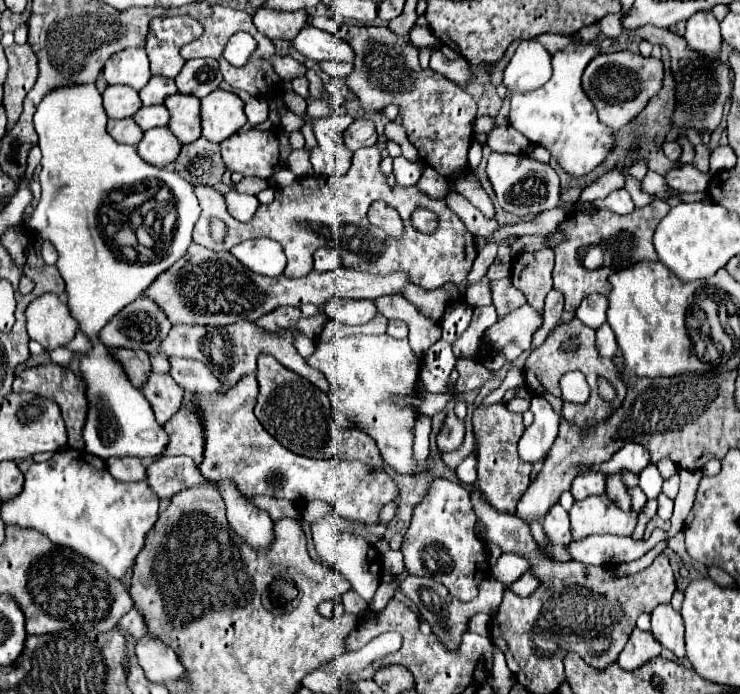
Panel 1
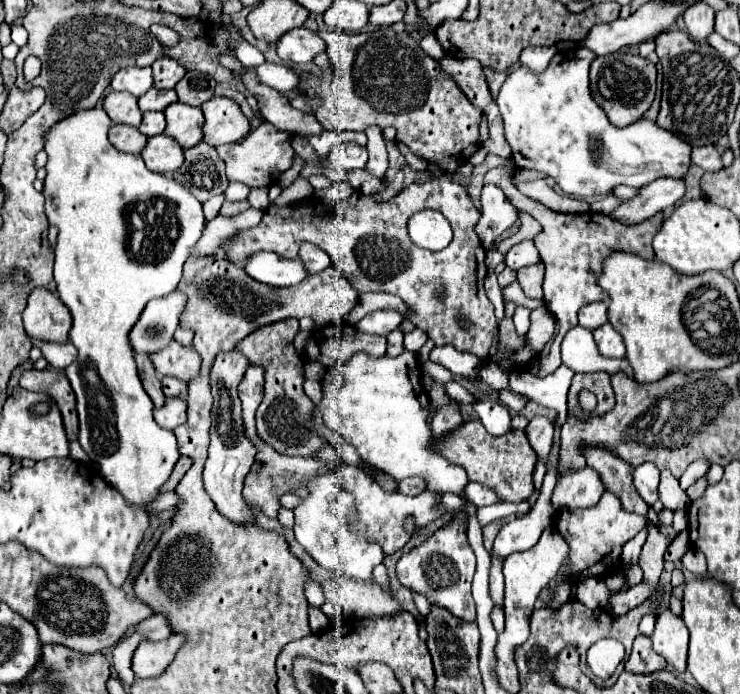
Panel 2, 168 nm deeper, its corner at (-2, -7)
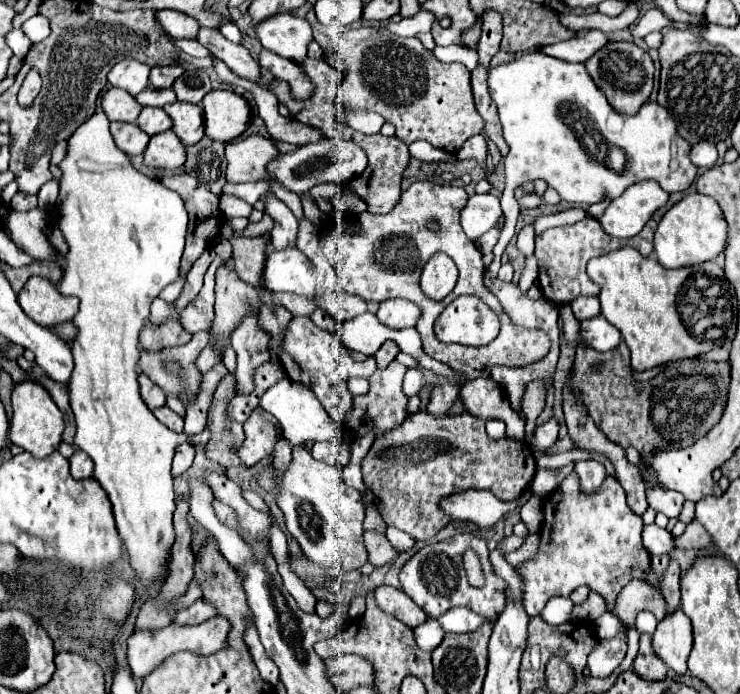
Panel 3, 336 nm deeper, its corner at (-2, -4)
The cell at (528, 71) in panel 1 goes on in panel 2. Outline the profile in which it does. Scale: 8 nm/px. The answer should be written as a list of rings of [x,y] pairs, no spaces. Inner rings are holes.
[[[556,46],[549,47],[528,47],[520,54],[520,64],[528,66],[534,72],[540,72],[548,67],[550,60],[557,53]]]

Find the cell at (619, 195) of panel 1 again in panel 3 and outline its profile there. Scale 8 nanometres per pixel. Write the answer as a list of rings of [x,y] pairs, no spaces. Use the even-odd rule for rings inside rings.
[[[700,141],[696,145],[692,145],[690,151],[690,159],[696,167],[712,167],[718,161],[718,151],[714,143],[708,141]]]

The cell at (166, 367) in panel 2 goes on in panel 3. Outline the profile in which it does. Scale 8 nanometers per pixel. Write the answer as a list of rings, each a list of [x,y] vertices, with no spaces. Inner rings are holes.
[[[178,319],[162,325],[162,327],[152,327],[152,325],[144,325],[144,329],[140,331],[140,345],[144,351],[156,351],[156,349],[164,349],[164,347],[178,347],[188,343],[188,339],[192,339],[190,333],[184,331],[184,327],[180,325]]]

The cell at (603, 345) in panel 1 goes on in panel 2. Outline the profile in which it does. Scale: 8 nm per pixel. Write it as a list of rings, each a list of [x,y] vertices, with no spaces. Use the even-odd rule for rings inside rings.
[[[608,322],[594,330],[594,340],[596,340],[602,356],[606,356],[606,358],[624,358],[626,348],[624,348],[622,336]]]

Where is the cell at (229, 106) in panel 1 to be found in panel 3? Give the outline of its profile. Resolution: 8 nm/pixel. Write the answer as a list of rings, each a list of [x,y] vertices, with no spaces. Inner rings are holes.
[[[210,91],[202,99],[206,137],[228,143],[244,133],[250,123],[250,105],[234,91]]]

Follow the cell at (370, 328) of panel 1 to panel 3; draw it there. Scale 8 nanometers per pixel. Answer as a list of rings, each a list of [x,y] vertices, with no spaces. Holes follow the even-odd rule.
[[[294,317],[286,328],[286,339],[280,349],[280,359],[282,363],[288,363],[290,359],[300,367],[300,383],[310,387],[326,413],[342,423],[344,415],[352,407],[352,393],[346,391],[346,379],[350,377],[364,377],[368,379],[376,371],[376,359],[374,355],[368,355],[362,361],[352,359],[342,343],[336,341],[336,335],[322,331],[309,317]]]

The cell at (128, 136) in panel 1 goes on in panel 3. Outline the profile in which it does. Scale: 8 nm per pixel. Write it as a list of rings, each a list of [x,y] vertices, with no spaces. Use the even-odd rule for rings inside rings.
[[[112,123],[110,133],[116,147],[126,155],[140,155],[150,141],[150,137],[144,135],[144,131],[136,127],[136,123]]]

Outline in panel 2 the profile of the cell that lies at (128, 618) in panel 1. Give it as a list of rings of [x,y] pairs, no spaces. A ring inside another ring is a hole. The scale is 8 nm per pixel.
[[[156,614],[148,618],[148,622],[140,622],[136,628],[146,636],[146,640],[164,640],[172,636],[172,626],[164,614]]]

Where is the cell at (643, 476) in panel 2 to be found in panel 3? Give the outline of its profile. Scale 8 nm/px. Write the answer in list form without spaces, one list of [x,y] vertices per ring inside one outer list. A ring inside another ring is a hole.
[[[664,485],[648,487],[646,489],[646,497],[648,497],[648,503],[650,503],[652,509],[666,513],[670,519],[678,517],[680,507],[684,503],[684,495],[672,491],[672,489],[666,489]]]

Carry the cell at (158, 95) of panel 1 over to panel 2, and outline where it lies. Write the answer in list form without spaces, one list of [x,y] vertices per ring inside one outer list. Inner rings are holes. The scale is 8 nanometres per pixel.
[[[150,88],[144,96],[138,98],[138,108],[142,112],[148,112],[148,110],[164,110],[172,102],[178,102],[178,96],[176,96],[174,90],[156,90],[156,88]]]

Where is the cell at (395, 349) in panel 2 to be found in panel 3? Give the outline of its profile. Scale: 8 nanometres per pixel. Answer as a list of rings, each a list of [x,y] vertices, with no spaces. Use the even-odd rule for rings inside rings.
[[[388,341],[388,343],[384,343],[378,351],[376,351],[376,363],[378,363],[378,367],[380,369],[384,369],[392,359],[396,359],[396,355],[400,353],[400,349],[396,347],[396,343],[392,343],[392,341]]]

